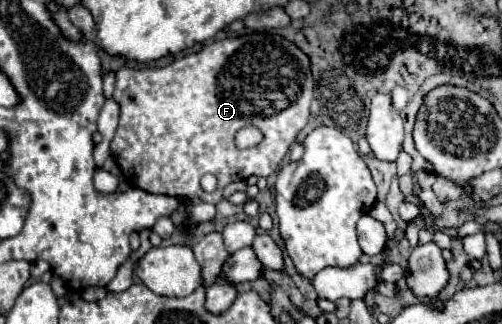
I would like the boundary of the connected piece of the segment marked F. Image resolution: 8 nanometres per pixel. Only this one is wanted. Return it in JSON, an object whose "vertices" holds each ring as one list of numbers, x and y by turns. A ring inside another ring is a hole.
{"vertices":[[266,32,222,38,202,46,200,52,174,58,168,66,124,66,116,72,114,100,120,104,120,124,110,152,126,180,136,188,152,194,186,196,190,202,204,200,218,204,228,182,246,180,248,176,270,176,276,170,310,118,312,96,314,78,310,72,310,58,294,42],[250,124,262,130,264,140,254,148,240,150,234,144,234,134],[204,174,214,174,218,178,218,188,210,194,200,188,200,178]]}

